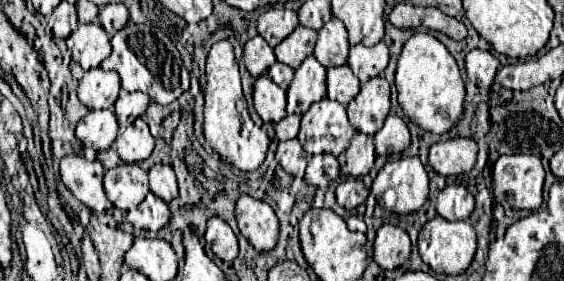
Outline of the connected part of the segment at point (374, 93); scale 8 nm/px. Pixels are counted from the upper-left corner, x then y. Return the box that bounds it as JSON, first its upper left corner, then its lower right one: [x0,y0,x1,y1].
[349,76,391,136]

